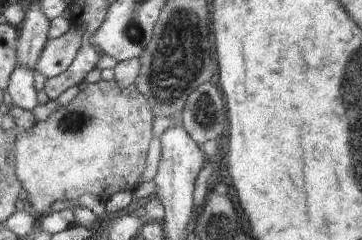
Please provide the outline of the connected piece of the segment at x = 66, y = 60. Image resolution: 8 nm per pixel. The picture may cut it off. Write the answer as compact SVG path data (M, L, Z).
M82 25L69 27L65 35L49 39L33 71L42 74L46 79L62 75L70 68L74 57L78 54L84 31L86 29Z

